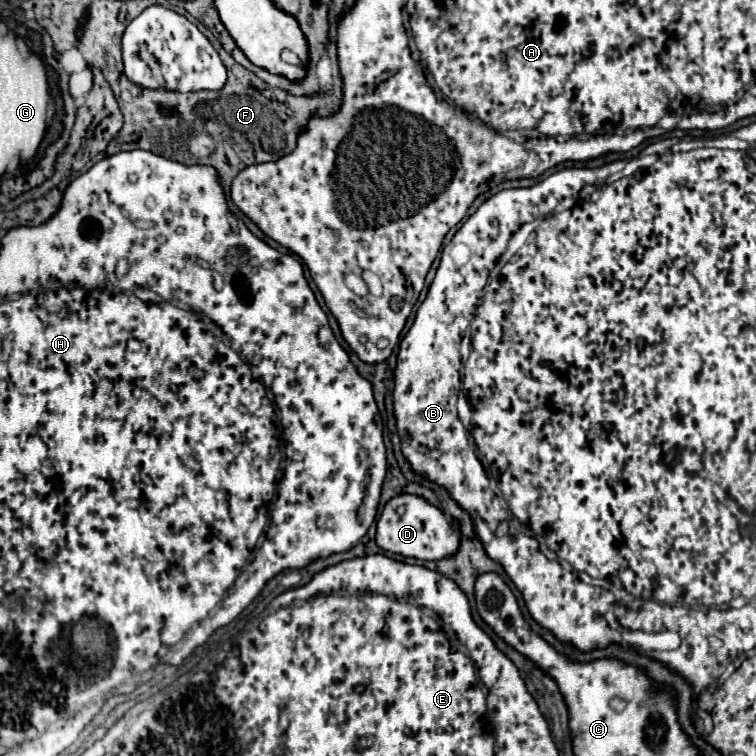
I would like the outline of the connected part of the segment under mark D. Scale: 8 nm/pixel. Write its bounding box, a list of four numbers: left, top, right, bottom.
[376,493,460,561]

